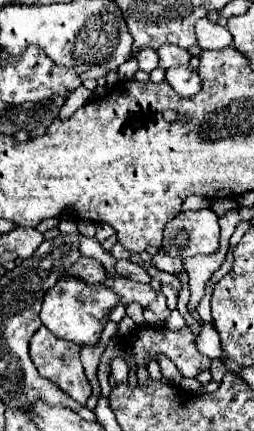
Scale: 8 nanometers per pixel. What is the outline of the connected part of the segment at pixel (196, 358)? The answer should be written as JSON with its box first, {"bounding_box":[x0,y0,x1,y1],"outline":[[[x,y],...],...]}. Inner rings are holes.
{"bounding_box":[121,328,211,378],"outline":[[[137,328],[133,336],[121,340],[123,346],[135,346],[135,358],[127,356],[131,370],[137,370],[137,364],[147,364],[147,356],[165,354],[173,360],[173,364],[183,370],[183,376],[195,378],[199,372],[209,370],[211,360],[203,356],[193,340],[189,328],[179,332],[171,332],[167,328]]]}

